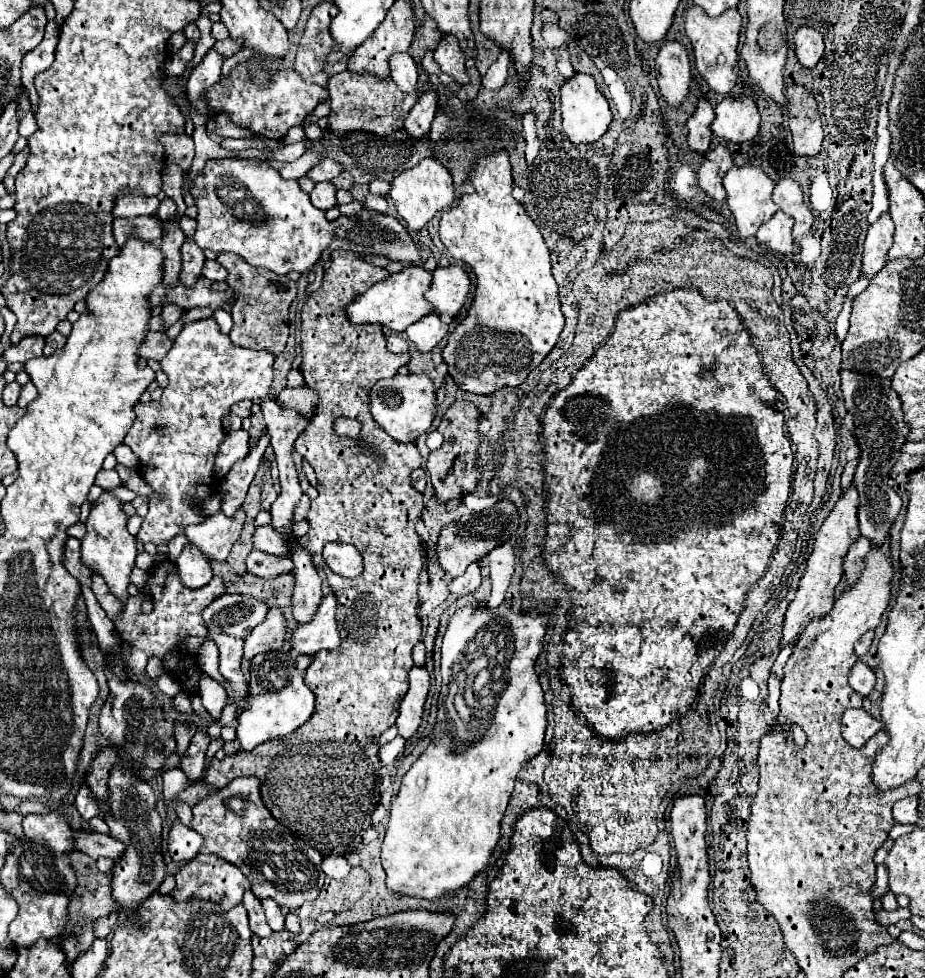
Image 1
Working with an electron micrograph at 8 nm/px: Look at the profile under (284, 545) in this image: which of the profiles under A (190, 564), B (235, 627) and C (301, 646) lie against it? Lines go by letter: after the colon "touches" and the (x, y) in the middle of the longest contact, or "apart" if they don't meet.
A: apart
B: apart
C: apart

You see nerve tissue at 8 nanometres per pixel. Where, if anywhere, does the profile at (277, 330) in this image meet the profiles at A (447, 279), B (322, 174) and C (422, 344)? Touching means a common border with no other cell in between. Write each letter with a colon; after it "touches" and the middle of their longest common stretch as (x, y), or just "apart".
A: apart
B: apart
C: apart

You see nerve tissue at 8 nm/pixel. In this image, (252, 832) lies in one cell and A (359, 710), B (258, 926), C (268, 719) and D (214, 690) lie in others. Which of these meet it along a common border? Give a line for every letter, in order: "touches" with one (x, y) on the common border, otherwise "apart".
A: touches (270, 811)
B: touches (254, 895)
C: apart
D: apart

